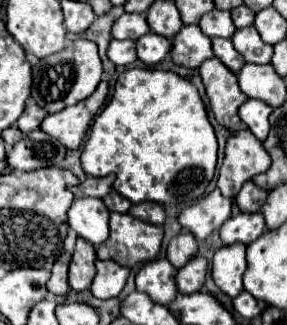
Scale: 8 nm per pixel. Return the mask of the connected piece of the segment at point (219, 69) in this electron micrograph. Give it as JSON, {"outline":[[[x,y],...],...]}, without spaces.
{"outline":[[[217,58],[205,60],[199,72],[215,120],[231,132],[245,130],[245,124],[239,118],[239,106],[247,100],[247,96],[241,92],[237,76],[229,72],[229,68],[225,68],[225,64],[221,64]]]}

